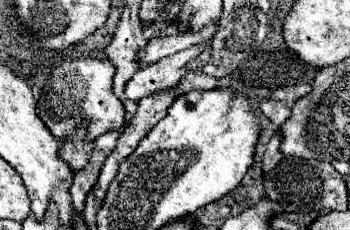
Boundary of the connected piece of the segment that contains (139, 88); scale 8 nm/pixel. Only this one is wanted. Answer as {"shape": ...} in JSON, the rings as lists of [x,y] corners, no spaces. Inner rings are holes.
{"shape":[[[189,47],[185,51],[179,51],[171,57],[165,57],[163,61],[157,61],[145,69],[139,69],[125,85],[125,97],[139,103],[143,97],[149,97],[161,89],[175,87],[181,77],[185,75],[185,65],[197,57],[199,49]]]}

